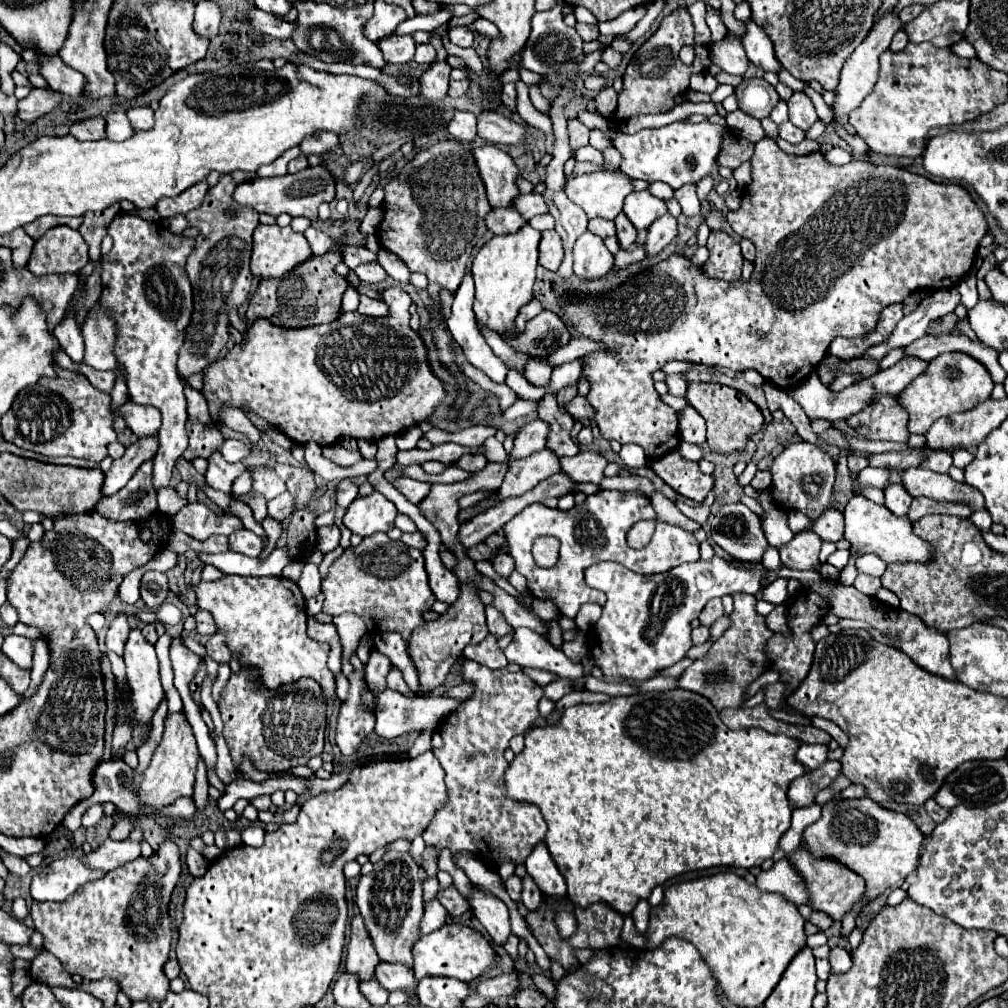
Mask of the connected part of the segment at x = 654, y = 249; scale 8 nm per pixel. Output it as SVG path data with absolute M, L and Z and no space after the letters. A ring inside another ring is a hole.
M666 213L662 217L658 217L650 227L648 227L648 237L644 241L644 249L646 249L646 257L656 257L668 243L674 241L674 237L678 235L676 231L676 219Z

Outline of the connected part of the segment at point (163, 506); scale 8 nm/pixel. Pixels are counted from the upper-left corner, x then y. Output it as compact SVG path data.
M166 487L162 493L158 493L158 509L168 517L174 517L186 503L188 501L184 497L178 497L172 487Z

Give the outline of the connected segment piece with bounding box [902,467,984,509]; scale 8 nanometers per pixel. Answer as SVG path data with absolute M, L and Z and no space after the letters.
M912 467L902 471L902 487L912 497L930 497L936 501L966 503L972 509L984 509L984 497L970 489L968 483L958 483L950 475L940 475L924 467Z

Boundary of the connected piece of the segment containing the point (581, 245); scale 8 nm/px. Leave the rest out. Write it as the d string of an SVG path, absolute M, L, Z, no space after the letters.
M590 231L580 235L574 245L574 275L584 281L596 281L612 269L614 257L604 247L604 241Z

